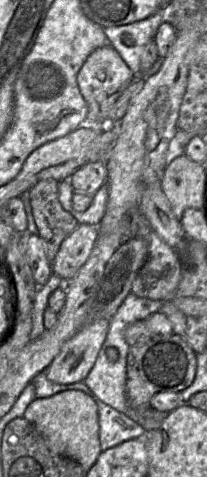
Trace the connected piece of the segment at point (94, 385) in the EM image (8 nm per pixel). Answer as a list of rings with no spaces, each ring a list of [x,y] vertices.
[[[130,292],[111,317],[106,339],[92,369],[83,382],[58,384],[50,381],[46,377],[45,371],[38,373],[30,382],[35,387],[36,398],[47,398],[65,390],[80,390],[88,394],[98,408],[99,440],[102,451],[124,441],[144,436],[147,431],[157,429],[168,414],[152,407],[148,407],[146,411],[136,411],[128,404],[126,397],[126,363],[130,346],[126,342],[124,331],[129,324],[145,320],[151,314],[160,311],[163,302],[162,300],[139,297]]]

